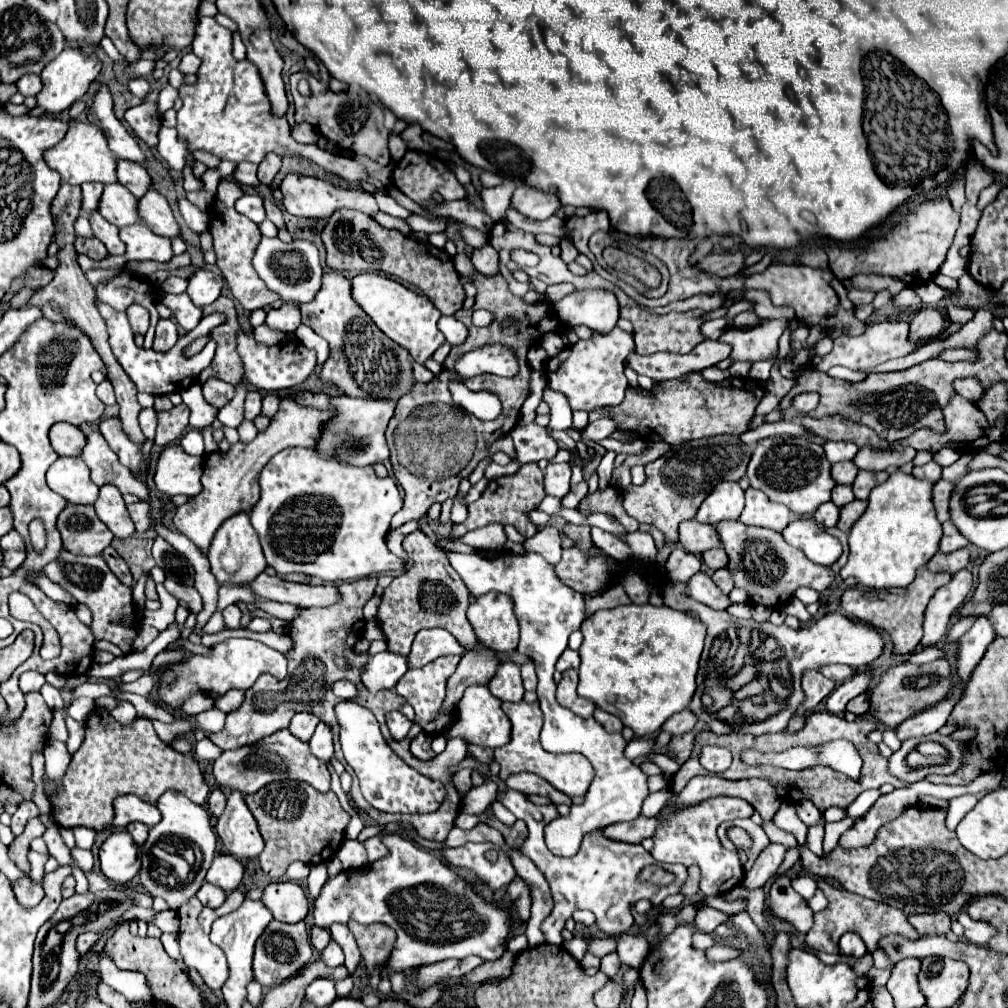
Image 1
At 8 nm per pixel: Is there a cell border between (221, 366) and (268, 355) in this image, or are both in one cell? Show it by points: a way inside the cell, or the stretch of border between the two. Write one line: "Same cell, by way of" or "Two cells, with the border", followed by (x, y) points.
Two cells, with the border (242, 323), (240, 325), (240, 328), (238, 329), (238, 332), (236, 333), (236, 347), (243, 365), (244, 379)

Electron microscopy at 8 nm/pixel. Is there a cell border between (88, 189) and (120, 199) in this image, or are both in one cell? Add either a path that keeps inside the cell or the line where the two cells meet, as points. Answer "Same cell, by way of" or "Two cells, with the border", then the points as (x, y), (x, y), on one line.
Two cells, with the border (98, 211), (101, 196), (104, 190), (104, 185)

